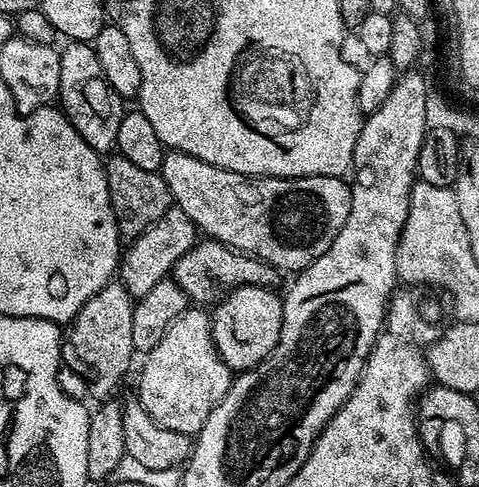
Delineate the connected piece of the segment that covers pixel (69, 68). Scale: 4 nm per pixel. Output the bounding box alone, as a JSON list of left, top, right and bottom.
[57,40,125,155]

